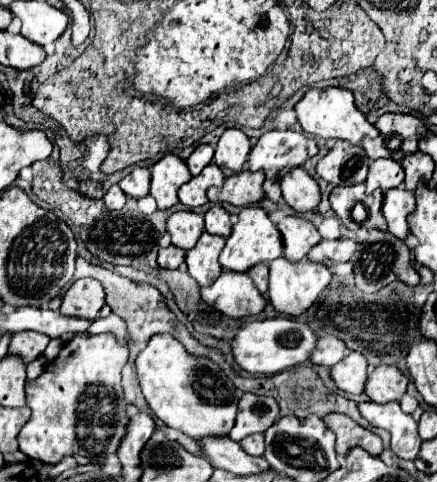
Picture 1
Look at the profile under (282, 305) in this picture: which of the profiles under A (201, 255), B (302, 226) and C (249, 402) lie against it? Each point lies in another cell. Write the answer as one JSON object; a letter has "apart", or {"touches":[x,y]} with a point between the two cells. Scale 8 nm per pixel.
{"A":"apart","B":{"touches":[293,260]},"C":"apart"}

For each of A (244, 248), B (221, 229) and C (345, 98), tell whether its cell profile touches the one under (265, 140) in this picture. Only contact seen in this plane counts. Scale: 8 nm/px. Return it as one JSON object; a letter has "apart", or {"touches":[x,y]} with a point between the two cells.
{"A":"apart","B":"apart","C":{"touches":[309,135]}}

